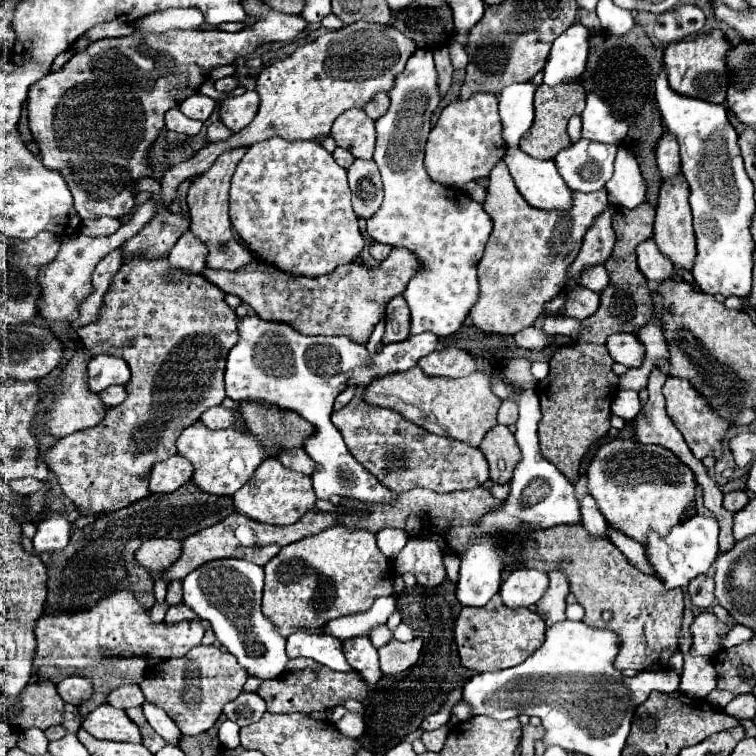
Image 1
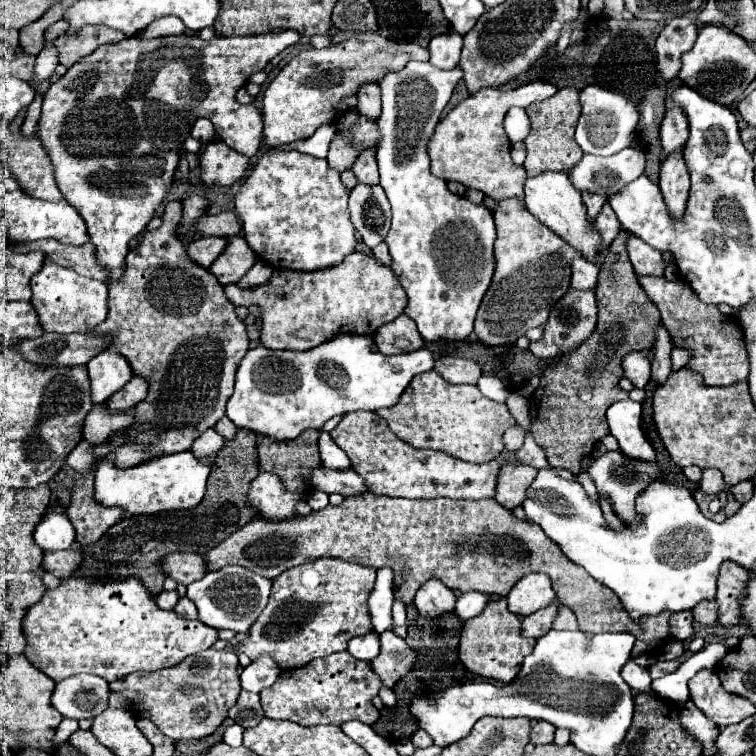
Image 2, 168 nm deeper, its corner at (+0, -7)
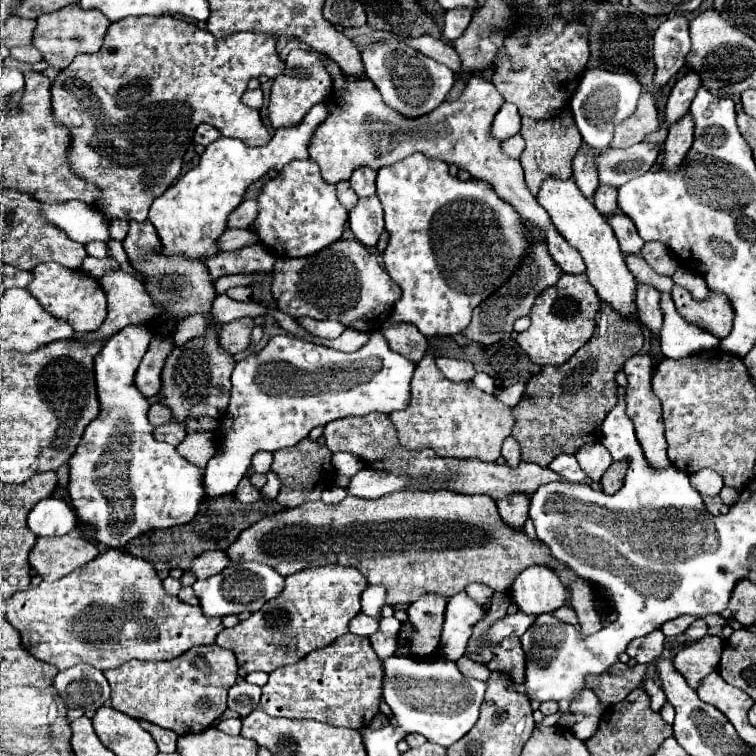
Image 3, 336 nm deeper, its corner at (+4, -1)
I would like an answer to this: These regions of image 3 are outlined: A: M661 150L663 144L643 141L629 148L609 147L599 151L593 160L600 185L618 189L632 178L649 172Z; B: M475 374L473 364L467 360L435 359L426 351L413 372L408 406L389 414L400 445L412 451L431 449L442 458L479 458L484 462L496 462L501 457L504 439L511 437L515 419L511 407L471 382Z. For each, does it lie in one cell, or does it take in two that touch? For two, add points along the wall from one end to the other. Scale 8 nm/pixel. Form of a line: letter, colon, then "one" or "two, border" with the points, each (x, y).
A: one
B: two, border (435, 359), (435, 365), (449, 379), (470, 381)

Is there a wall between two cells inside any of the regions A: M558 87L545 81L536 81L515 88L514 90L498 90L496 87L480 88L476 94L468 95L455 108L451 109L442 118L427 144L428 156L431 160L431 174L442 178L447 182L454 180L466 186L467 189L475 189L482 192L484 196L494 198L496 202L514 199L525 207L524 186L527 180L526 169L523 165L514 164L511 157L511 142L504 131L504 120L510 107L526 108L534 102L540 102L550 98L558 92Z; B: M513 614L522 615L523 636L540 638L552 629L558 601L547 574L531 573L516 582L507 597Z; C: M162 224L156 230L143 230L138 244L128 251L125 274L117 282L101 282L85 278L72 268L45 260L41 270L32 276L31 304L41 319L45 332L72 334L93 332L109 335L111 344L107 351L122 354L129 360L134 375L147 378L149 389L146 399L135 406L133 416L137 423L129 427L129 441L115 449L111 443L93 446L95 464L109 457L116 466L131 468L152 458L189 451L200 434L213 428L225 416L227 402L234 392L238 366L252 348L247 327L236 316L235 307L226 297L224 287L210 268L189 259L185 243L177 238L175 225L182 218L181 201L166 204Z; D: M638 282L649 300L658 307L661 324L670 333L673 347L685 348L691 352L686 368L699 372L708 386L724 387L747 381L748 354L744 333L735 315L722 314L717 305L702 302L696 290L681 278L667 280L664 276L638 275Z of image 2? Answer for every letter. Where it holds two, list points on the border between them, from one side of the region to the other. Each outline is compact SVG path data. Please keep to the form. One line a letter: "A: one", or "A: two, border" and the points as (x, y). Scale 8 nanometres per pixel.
A: one
B: two, border (556, 601), (540, 609), (524, 617)
C: two, border (108, 282), (107, 316), (91, 331)
D: one

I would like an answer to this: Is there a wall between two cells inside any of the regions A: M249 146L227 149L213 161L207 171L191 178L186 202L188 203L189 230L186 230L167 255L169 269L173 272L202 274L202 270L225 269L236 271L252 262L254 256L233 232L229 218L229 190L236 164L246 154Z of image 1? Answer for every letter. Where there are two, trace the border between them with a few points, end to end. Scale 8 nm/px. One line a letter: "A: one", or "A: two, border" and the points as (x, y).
A: two, border (188, 230), (206, 248), (204, 259), (206, 267)

